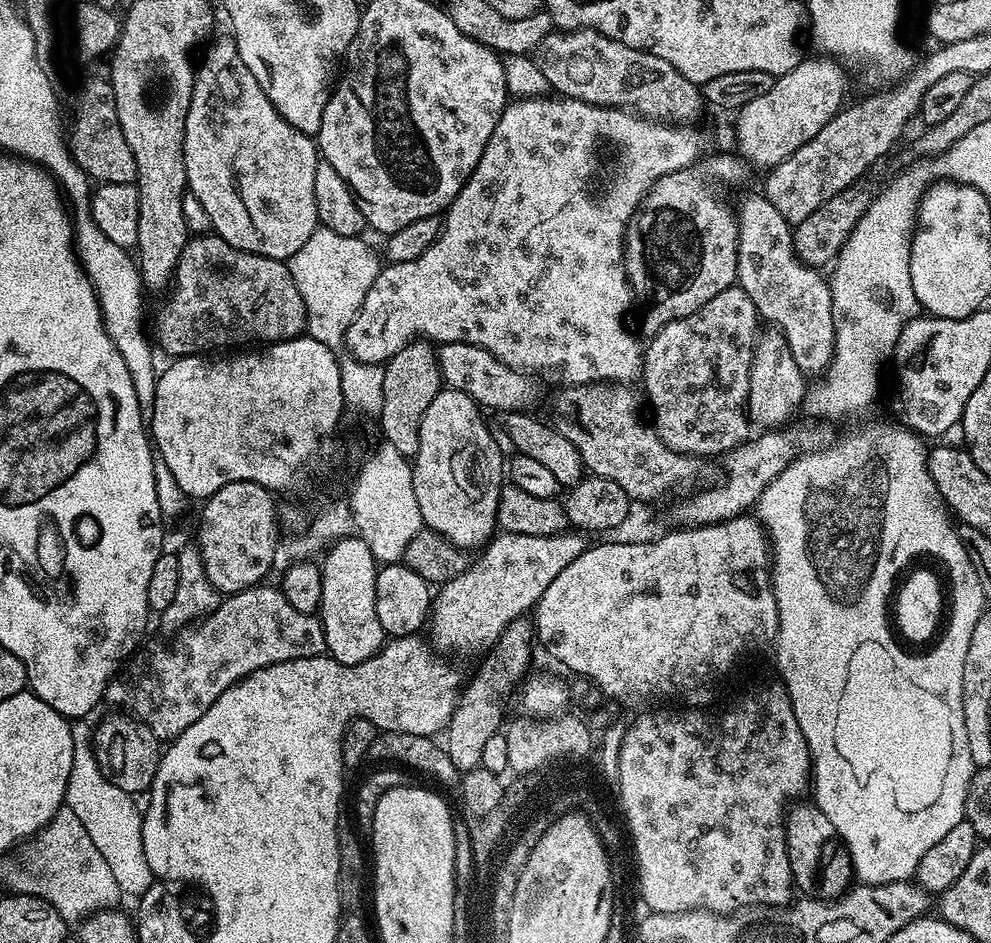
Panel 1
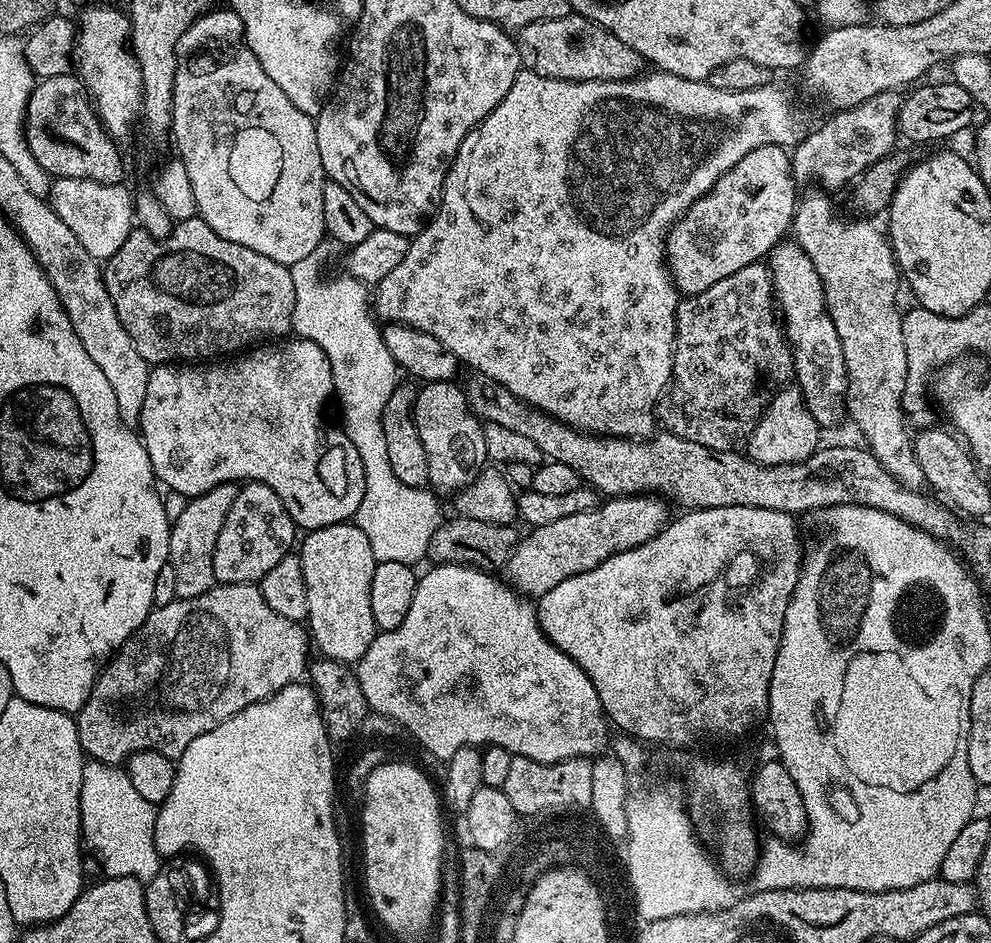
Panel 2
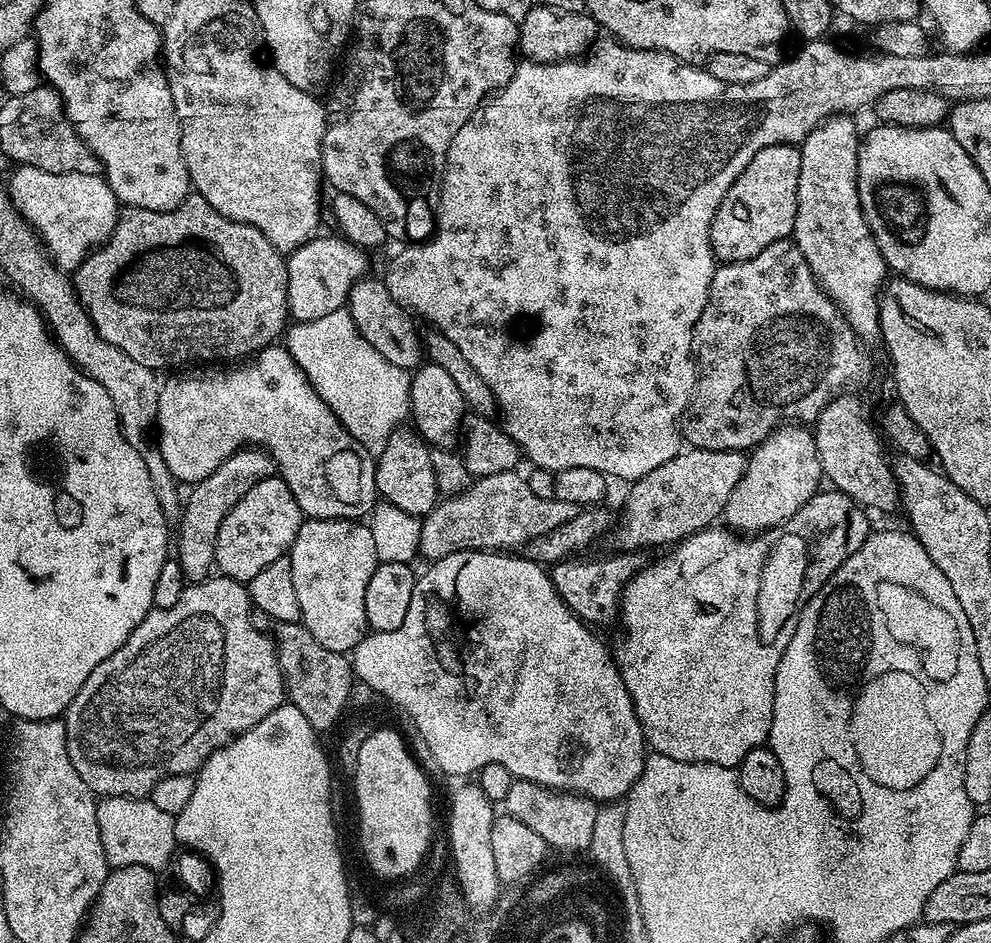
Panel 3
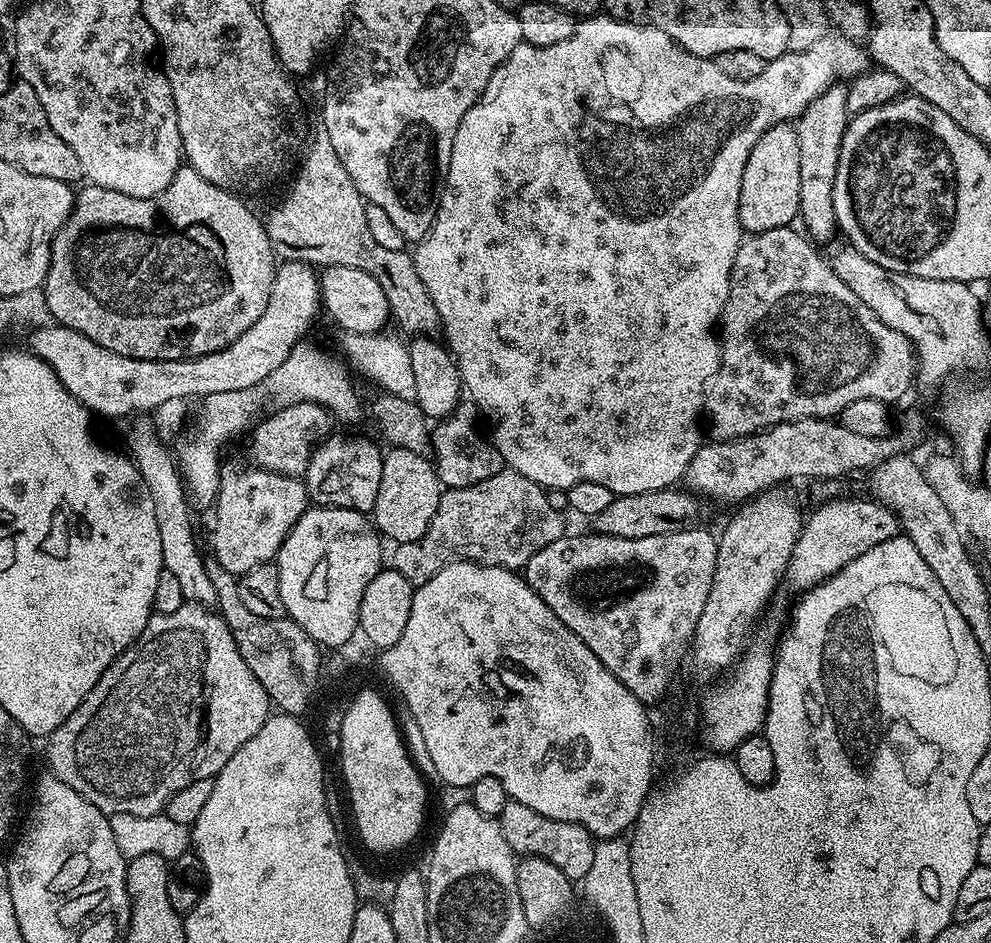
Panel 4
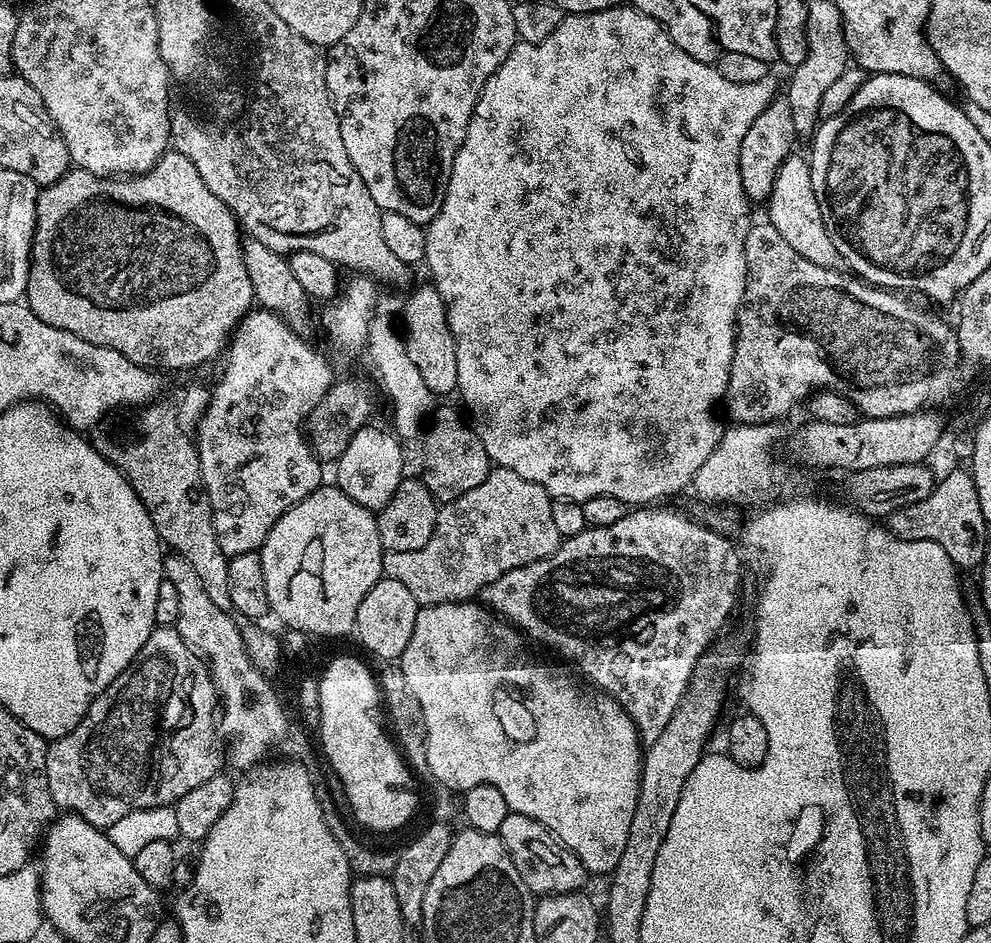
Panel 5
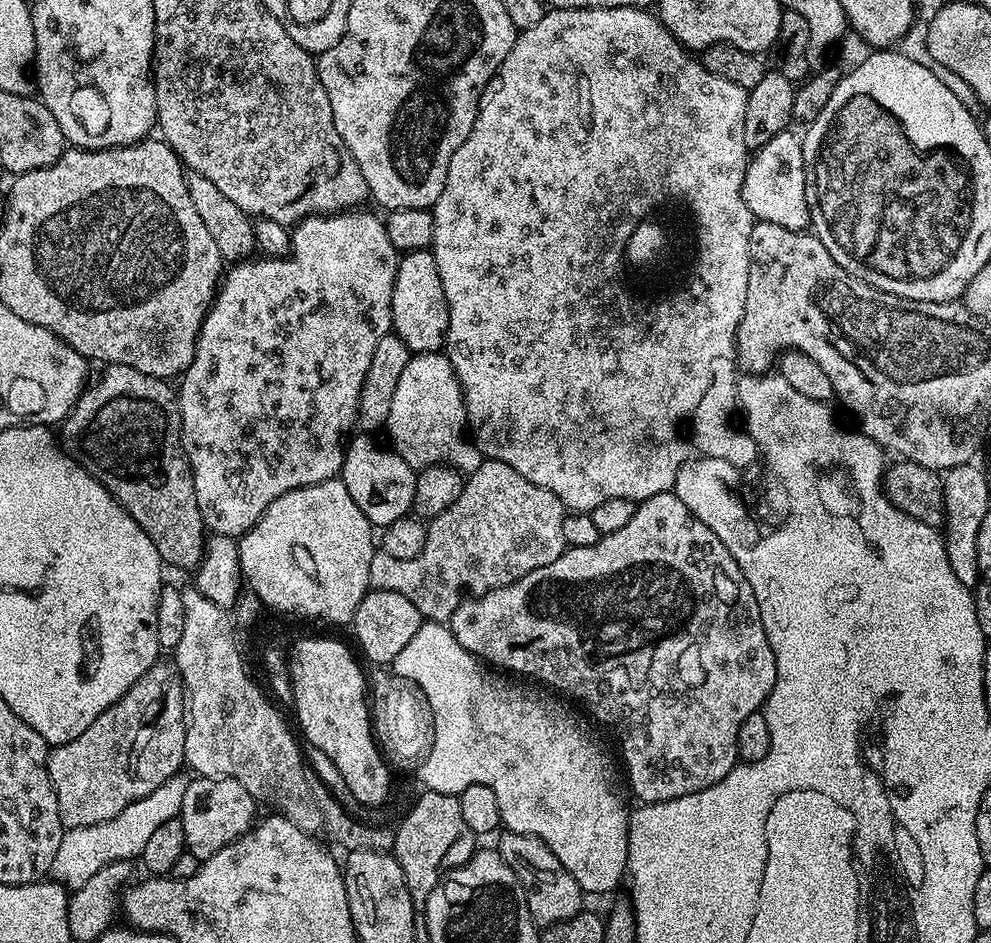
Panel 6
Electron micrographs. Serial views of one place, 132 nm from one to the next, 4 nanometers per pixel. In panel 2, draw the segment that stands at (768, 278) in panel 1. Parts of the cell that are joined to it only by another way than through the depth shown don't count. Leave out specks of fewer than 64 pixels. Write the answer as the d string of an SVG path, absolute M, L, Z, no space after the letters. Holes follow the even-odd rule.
M784 238L775 244L766 257L766 263L768 271L772 273L774 303L792 350L795 383L804 396L810 414L814 414L821 429L828 430L831 424L845 419L848 371L838 330L834 330L834 322L828 313L822 278L818 278L818 270L814 270L814 262L810 262L806 250L802 250L792 238Z

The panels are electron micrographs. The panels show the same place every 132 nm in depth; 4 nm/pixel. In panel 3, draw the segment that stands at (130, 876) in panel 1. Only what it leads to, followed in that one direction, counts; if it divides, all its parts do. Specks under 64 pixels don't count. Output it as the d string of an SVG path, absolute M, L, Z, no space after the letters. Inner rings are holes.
M106 796L94 808L94 832L100 835L100 848L112 868L146 866L167 869L177 855L176 822L166 810L158 810L151 798Z

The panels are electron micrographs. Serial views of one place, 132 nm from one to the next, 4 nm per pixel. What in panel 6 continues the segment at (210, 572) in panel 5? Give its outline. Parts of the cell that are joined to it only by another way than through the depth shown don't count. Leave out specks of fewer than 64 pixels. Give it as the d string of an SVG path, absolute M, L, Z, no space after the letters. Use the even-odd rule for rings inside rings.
M110 364L103 370L105 372L101 374L100 381L85 391L63 420L62 447L98 482L102 482L109 494L128 511L130 518L134 518L134 522L146 530L165 565L173 564L176 568L195 570L204 557L206 529L198 510L198 498L194 494L192 467L180 437L177 389L173 385L171 388L168 380L142 374L142 370L134 370L130 366Z

